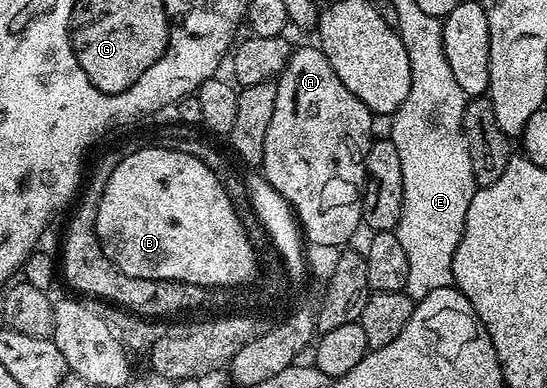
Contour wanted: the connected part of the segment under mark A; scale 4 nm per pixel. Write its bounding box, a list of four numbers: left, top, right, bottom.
[262,45,374,247]

